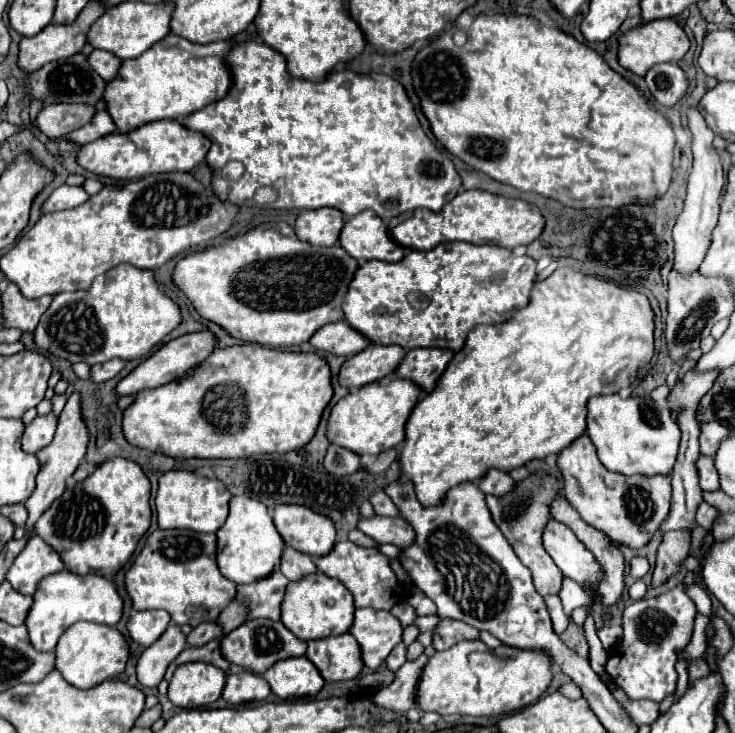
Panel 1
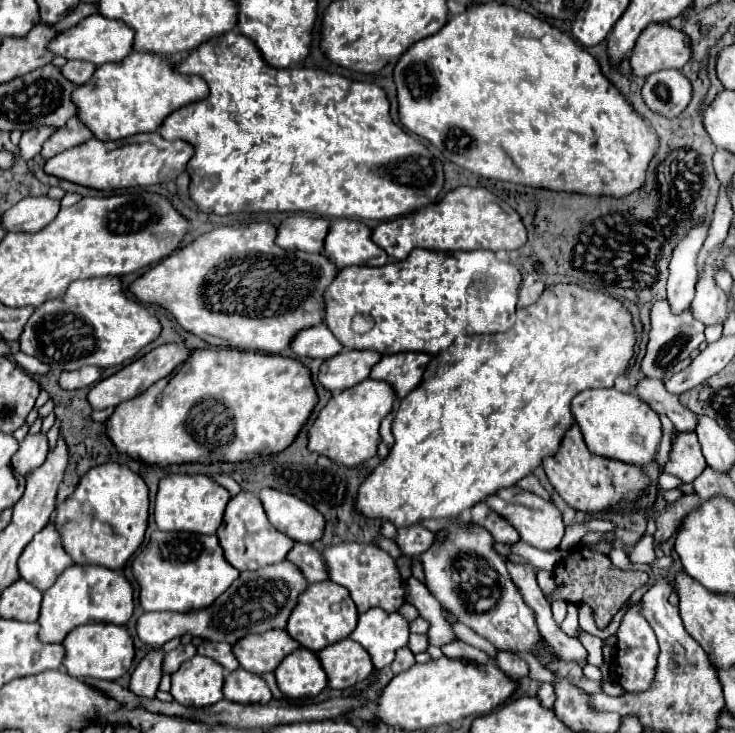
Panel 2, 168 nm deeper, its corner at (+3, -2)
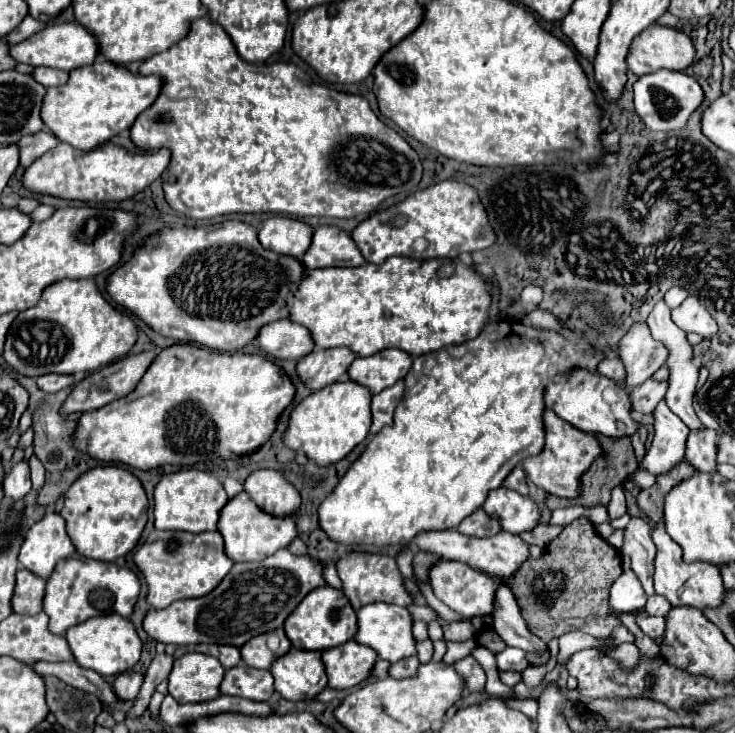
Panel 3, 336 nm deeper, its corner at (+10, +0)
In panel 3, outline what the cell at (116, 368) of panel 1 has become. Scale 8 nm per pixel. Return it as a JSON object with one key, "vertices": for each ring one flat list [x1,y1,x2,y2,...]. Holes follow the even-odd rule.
{"vertices":[[57,373,41,375,41,377,37,377,37,385,39,385,39,389,43,389,47,393,57,393,57,391,73,385,73,375,57,375]]}

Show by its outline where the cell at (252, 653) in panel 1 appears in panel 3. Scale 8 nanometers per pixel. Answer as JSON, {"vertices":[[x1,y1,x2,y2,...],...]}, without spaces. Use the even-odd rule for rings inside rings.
{"vertices":[[277,629,277,631,271,631,271,633,257,635,257,637,249,639,249,643,245,643,241,647,241,657,243,657,245,665,255,667,255,669,269,669,273,659,285,655,291,649,291,641,287,639,283,629],[271,633,279,637,279,647,277,649,269,649,269,645,267,645,267,637]]}

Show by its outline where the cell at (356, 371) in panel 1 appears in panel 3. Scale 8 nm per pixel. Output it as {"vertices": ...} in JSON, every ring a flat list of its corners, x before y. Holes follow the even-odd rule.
{"vertices":[[347,347,315,349,303,361,299,361,297,373,311,391,319,391,329,383,339,381,347,373,353,359,357,359,357,355,353,355,353,351]]}

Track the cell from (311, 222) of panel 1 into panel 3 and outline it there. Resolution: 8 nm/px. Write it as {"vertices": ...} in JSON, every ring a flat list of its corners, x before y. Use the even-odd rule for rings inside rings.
{"vertices":[[273,215,265,219,259,229,259,241,265,249,271,249,283,255,293,255,299,259,309,249,311,239,313,239,311,225,291,217,281,217,281,215]]}

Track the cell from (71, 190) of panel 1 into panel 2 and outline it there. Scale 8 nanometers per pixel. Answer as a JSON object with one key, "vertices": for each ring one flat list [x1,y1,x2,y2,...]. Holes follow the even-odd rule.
{"vertices":[[26,197,4,211,2,227,8,233,36,233,46,227,60,211,60,201,48,197]]}

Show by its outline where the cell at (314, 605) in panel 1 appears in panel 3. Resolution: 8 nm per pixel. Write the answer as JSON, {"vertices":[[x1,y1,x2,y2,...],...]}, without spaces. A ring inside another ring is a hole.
{"vertices":[[325,585,319,587,317,591,311,591,301,601,301,607,297,607,297,611,293,611,289,619,285,619,283,629,293,647,309,649,309,651,325,651,353,639,353,635,357,633,357,617,343,591]]}

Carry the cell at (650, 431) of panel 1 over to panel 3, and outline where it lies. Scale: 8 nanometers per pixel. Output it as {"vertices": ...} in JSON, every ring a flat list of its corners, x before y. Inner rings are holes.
{"vertices":[[575,369,565,383,549,383,545,389,545,403,547,409,553,409,569,425,591,435,609,435,611,439,621,439,635,435,639,429,639,423,631,417,629,391,597,373]]}

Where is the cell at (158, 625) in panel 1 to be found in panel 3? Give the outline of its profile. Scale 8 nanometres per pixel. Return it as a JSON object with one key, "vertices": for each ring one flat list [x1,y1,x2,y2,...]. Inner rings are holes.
{"vertices":[[281,549,259,563,235,563,215,591,205,597,181,599,165,609,149,611,143,619,143,629,151,639,165,645,225,643,241,647,251,637,281,627,297,603,321,585,325,585,323,565,317,559,309,555,297,557]]}

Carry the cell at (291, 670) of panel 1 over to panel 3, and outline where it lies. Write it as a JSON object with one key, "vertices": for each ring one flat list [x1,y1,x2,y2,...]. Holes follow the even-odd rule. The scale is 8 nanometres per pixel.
{"vertices":[[291,649,271,667,275,691,289,701,313,699,327,687,327,675,321,653]]}

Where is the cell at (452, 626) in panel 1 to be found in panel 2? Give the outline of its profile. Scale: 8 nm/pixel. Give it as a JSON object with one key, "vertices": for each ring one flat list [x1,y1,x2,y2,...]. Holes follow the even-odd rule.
{"vertices":[[454,641,446,647,442,647,444,655,450,657,450,659,464,659,464,661,470,661,470,663,476,663,476,665,486,665,488,663,488,655,472,645,466,645,462,641]]}

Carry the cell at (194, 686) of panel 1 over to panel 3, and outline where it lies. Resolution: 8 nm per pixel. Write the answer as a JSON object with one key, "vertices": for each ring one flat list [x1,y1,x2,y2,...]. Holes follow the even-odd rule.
{"vertices":[[189,651,175,659,169,675,169,695,177,703,201,703,219,695,225,669,217,659]]}

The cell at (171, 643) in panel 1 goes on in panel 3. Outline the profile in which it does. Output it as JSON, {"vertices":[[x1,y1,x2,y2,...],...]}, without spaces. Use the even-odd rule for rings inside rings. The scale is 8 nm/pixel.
{"vertices":[[125,671,125,673,121,673,115,679,113,689,115,689,119,699,129,701,129,699,135,699,139,695,139,689,141,689,143,681,145,681,143,673,139,673,139,671]]}

